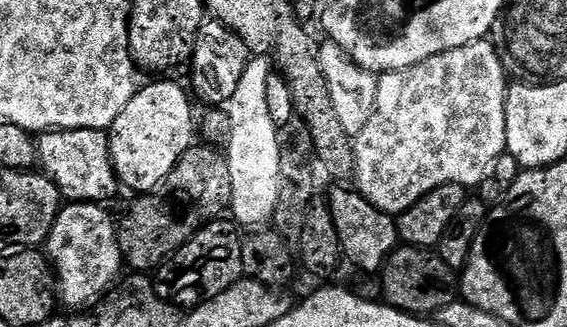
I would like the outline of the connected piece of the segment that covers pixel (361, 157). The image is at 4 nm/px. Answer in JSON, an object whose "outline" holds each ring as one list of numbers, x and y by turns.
{"outline":[[484,38,484,39,481,39,481,40,474,40,474,41,473,41,473,42,469,42,469,43,468,43,468,44,466,44,466,45,465,45,465,46,457,46,457,47,456,47,456,48,454,48,454,49,453,49,453,50,445,50,445,51,444,51,444,52,442,52,442,53,441,53,441,54,433,54,433,58,425,58,425,62,417,62,417,66,409,66,409,67,408,67,408,68,406,68,406,69,405,69,405,70,393,70,393,71,392,71,392,72,385,72,385,73,382,73,382,75,380,75,380,76,379,76,379,85,378,85,378,86,377,86,377,106,373,106,373,118,369,118,369,122,368,122,368,123,367,123,367,124,366,124,366,125,365,125,365,130,361,130,361,134,360,134,360,135,359,135,359,136,356,136,356,137,354,137,354,140,353,140,353,143,354,143,354,145,355,145,355,174,354,174,354,177,353,177,353,184,354,184,354,183,355,183,355,184,354,184,354,187,355,187,355,188,356,188,356,189,357,189,357,191,359,191,359,192,360,192,360,194,362,194,362,195,363,195,363,196,364,196,364,198,365,198,365,199,366,199,366,200,367,200,367,201,369,201,369,203,371,203,371,204,372,204,372,205,373,205,373,206,377,206,377,207,378,207,378,208,380,208,380,209,381,209,381,210,382,210,382,212,389,212,389,213,392,213,392,214,398,214,398,213,400,213,400,212,404,212,404,211,405,211,405,210,409,210,409,206,413,206,413,202,417,202,417,201,418,201,418,200,419,200,419,199,421,199,421,198,422,198,422,197,423,197,423,196,424,196,424,195,425,195,425,194,429,194,429,193,430,193,430,192,432,192,432,191,433,191,433,190,437,190,437,186,441,186,441,185,442,185,442,184,462,184,462,185,463,185,463,187,464,187,464,188,466,188,466,189,468,189,468,190,475,190,475,189,478,189,478,186,479,186,479,184,480,184,480,183,481,183,481,181,483,181,483,179,484,179,484,178,485,178,485,174,489,174,489,166,493,166,493,162,497,162,497,158,501,158,501,157,502,157,502,156,503,156,503,155,504,155,504,154,505,154,505,153,506,153,506,151,507,151,507,127,506,127,506,126,505,126,505,106,506,106,506,105,507,105,507,90,508,90,508,87,509,87,509,79,508,79,508,80,507,80,507,72,506,72,506,70,505,70,505,69,503,69,503,60,504,60,504,57,503,57,503,56,502,56,502,55,501,55,501,52,500,52,500,56,501,56,501,57,499,57,499,52,498,52,498,50,497,50,497,49,495,49,495,48,494,48,494,46,493,46,493,45,491,45,491,44,490,44,490,42,489,42,489,41,490,41,490,39,487,39,487,38]]}

